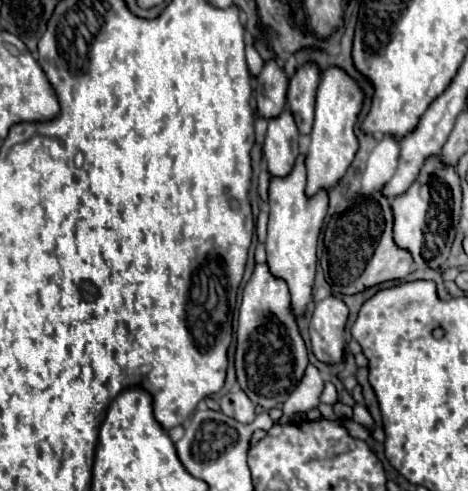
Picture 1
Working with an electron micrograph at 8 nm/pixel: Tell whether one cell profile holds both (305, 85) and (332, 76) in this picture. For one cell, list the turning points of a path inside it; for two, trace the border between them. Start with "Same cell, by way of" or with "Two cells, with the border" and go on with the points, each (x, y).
Two cells, with the border (308, 137), (314, 123), (316, 94), (317, 89), (319, 88), (322, 72)

